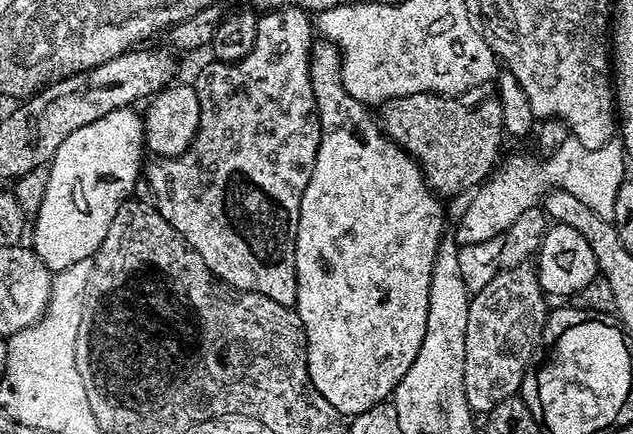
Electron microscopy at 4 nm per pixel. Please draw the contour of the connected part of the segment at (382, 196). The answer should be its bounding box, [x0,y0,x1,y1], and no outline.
[295,40,447,416]

